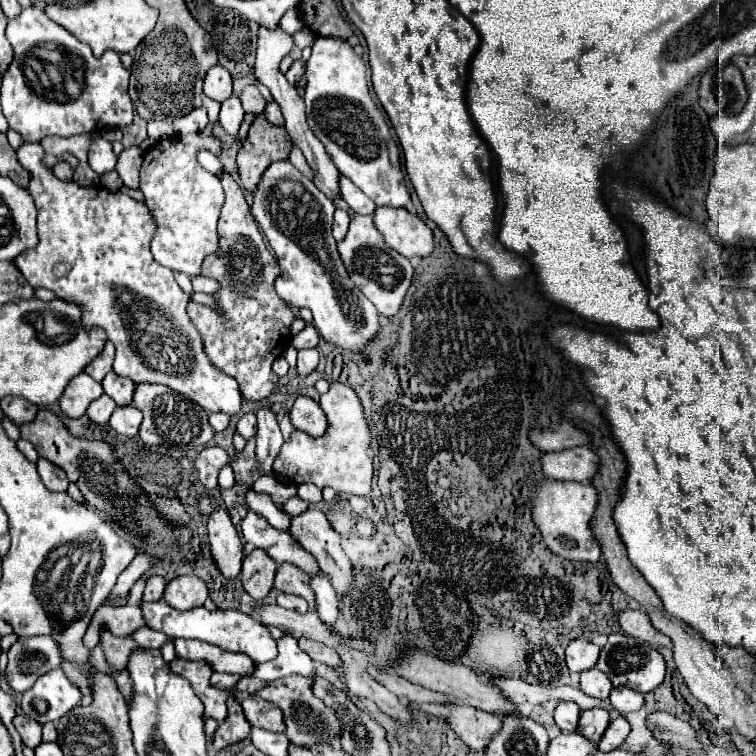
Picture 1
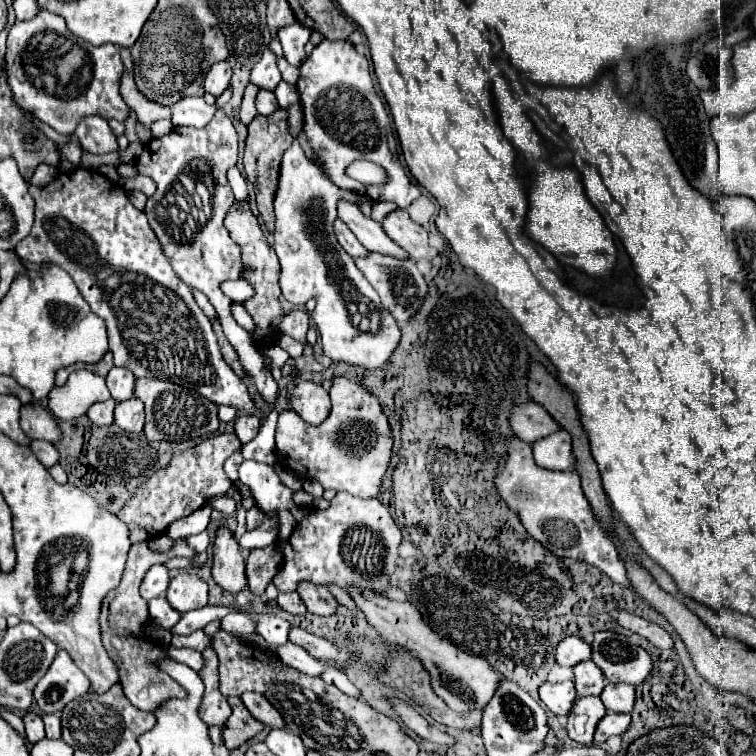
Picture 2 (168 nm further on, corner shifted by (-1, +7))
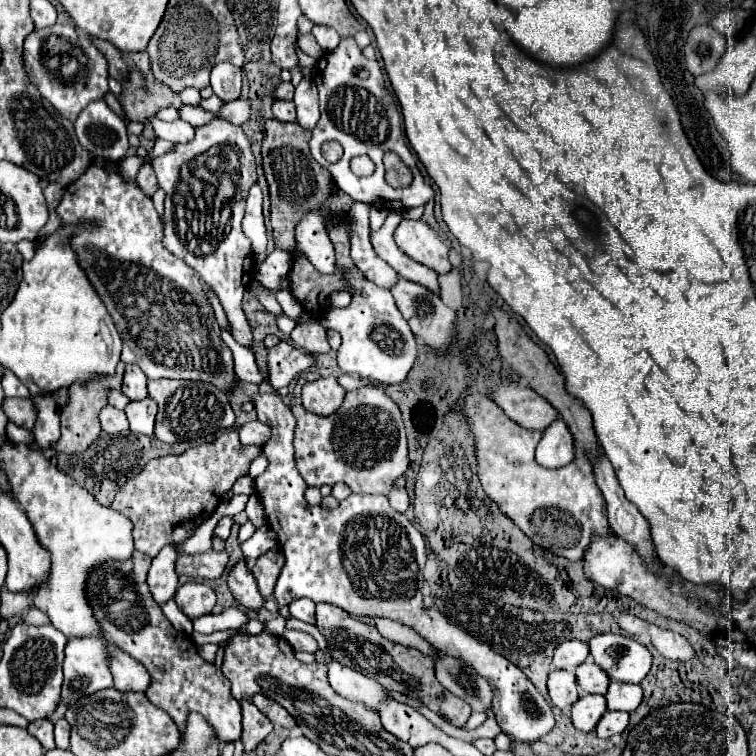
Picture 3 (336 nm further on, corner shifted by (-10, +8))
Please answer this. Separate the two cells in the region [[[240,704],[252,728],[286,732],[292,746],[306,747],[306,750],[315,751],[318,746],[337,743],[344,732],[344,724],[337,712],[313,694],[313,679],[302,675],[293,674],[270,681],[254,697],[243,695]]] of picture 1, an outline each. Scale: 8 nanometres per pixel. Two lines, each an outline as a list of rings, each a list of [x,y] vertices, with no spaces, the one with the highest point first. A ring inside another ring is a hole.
[[[293,674],[268,682],[265,687],[255,693],[255,697],[274,703],[283,714],[286,725],[286,735],[292,746],[306,747],[306,750],[316,750],[324,744],[334,744],[341,740],[344,724],[333,708],[313,694],[313,679]]]
[[[243,695],[240,704],[252,728],[261,728],[264,731],[272,732],[286,732],[282,711],[274,703],[255,696]]]

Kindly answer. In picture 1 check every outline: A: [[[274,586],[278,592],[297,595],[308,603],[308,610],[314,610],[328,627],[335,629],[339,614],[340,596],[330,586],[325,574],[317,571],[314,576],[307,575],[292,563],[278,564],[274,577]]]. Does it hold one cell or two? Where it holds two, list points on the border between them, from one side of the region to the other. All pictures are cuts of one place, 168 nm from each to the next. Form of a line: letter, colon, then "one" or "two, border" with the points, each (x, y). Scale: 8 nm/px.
A: two, border (310, 576), (309, 585), (315, 595), (315, 610)

